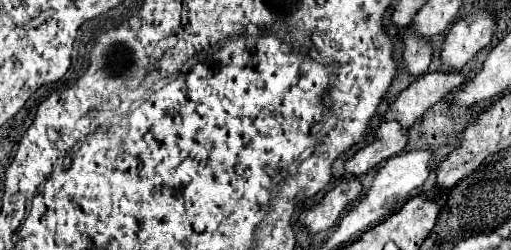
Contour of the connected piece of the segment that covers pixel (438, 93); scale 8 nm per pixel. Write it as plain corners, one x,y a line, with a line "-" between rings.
425,73
399,93
395,103
387,109
385,121
397,121
409,129
431,105
441,101
457,85
465,83
463,73

